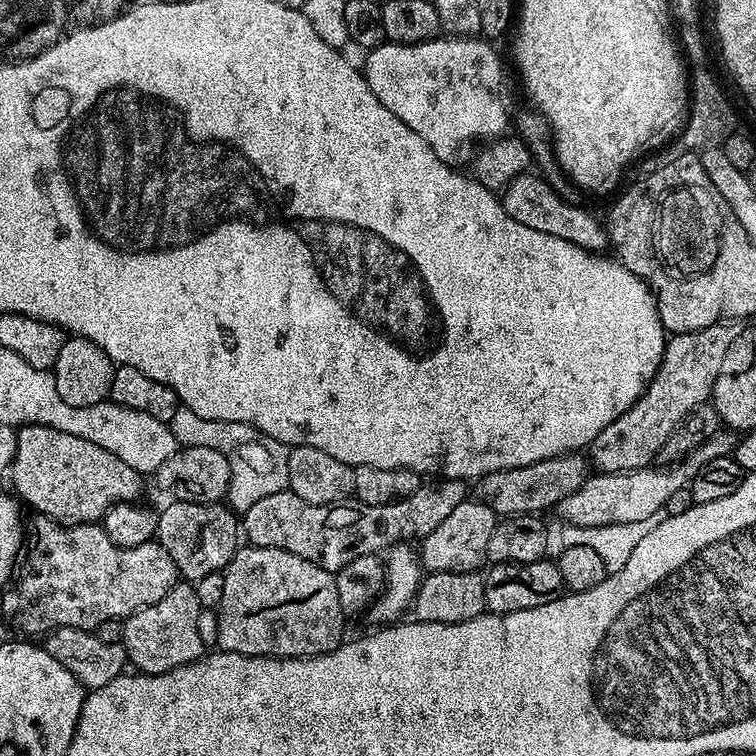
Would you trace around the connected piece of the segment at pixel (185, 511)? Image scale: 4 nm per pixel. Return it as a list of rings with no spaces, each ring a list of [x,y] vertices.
[[[172,500],[164,509],[159,509],[155,539],[164,547],[174,562],[177,573],[185,581],[195,582],[206,574],[220,572],[227,568],[238,551],[237,517],[227,507],[220,507],[224,506],[219,503],[191,504]]]

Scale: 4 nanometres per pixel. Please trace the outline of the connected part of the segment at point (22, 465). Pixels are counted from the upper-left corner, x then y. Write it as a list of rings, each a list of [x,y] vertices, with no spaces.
[[[27,424],[16,432],[11,476],[11,491],[25,505],[28,503],[33,513],[48,516],[66,528],[103,521],[106,510],[115,504],[135,501],[142,480],[141,473],[92,442],[57,428],[34,424]]]

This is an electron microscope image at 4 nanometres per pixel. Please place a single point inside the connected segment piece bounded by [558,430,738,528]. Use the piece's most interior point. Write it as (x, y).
(610, 499)

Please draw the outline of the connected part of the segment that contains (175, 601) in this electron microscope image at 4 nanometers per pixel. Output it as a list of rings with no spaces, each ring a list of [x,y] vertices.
[[[177,582],[166,594],[150,606],[138,610],[123,621],[124,651],[127,659],[137,664],[141,673],[157,676],[183,664],[199,660],[205,655],[204,640],[200,637],[202,605],[195,587],[188,582]]]

